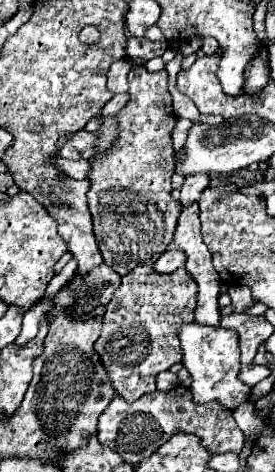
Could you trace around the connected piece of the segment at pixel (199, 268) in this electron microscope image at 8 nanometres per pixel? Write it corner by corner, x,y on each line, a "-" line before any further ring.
190,204
188,208
184,208
180,212
178,218
178,226
174,230
174,238
168,244
168,248
180,248
186,254
186,270
194,276
194,280
198,282
198,306
196,306
196,320
202,324
210,324
210,326
218,326
220,322
220,308
218,308
218,294
220,294
220,276
212,266
212,258
210,252
206,248
206,244
202,242
202,234
200,234
200,218
198,218
198,204

